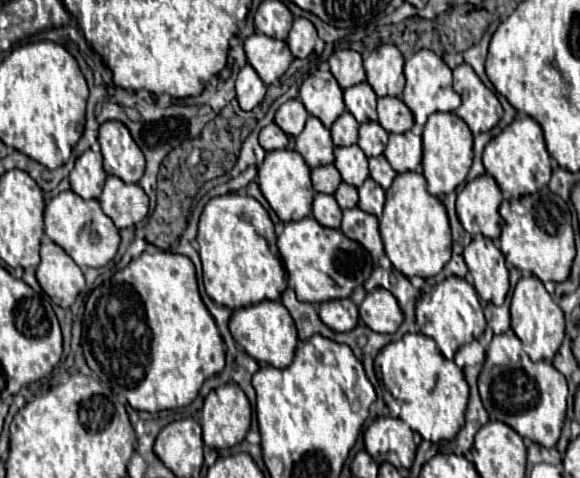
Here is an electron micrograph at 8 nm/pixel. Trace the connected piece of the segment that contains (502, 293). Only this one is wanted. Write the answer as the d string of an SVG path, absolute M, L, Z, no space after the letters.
M478 234L464 248L464 260L480 300L500 306L510 290L508 268L502 252L490 238Z

